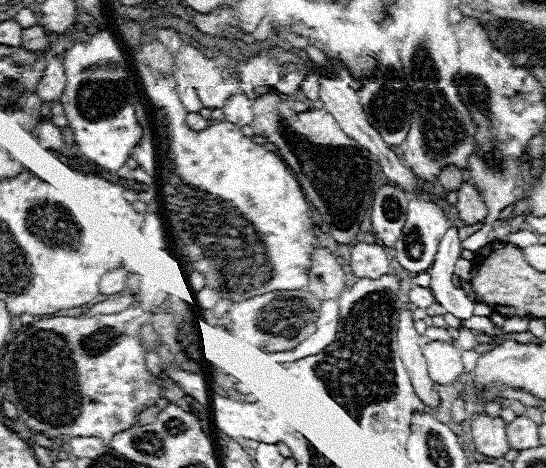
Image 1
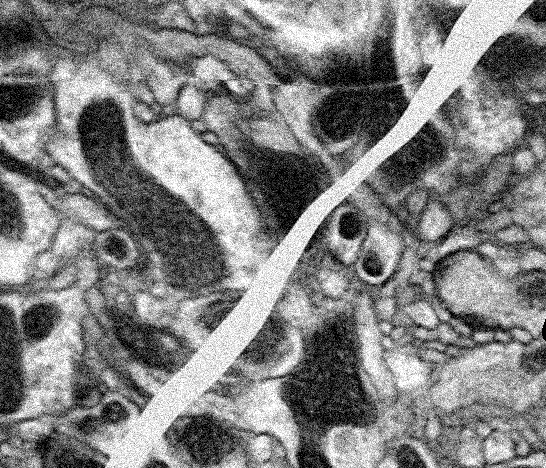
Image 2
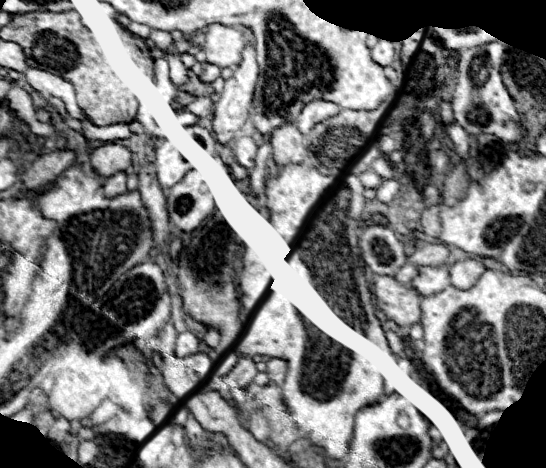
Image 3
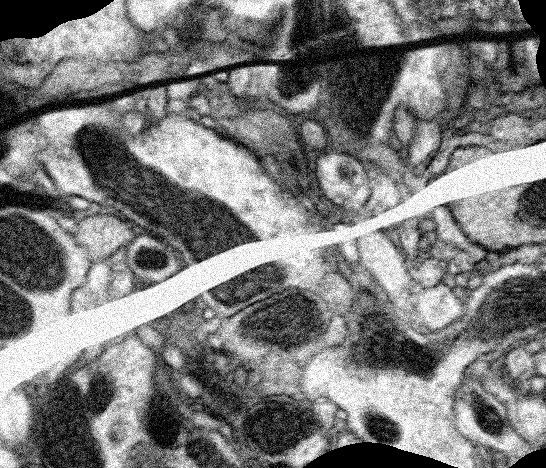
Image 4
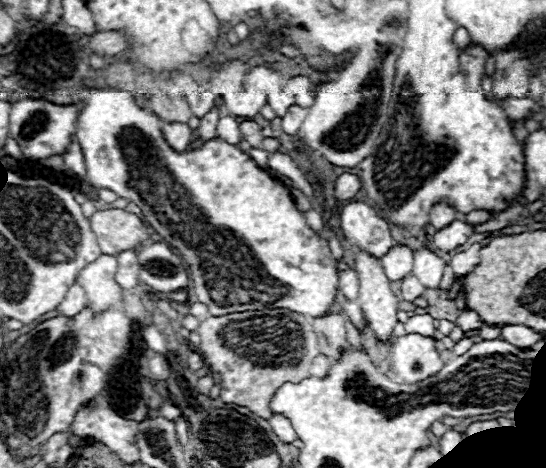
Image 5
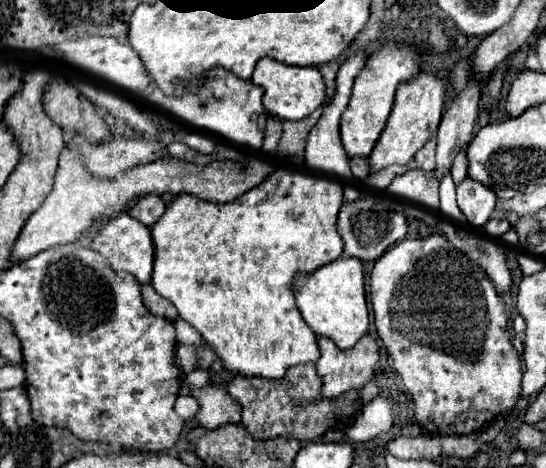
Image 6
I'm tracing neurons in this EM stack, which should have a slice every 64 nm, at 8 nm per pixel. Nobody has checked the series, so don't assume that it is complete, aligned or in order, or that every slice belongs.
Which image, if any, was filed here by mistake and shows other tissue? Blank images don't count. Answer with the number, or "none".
6

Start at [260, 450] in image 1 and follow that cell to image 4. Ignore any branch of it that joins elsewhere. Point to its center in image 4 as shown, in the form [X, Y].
[324, 407]

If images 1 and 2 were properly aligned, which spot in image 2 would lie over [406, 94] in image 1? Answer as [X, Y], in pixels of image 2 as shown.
[364, 97]

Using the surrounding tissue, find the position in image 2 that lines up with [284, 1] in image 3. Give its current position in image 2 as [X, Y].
[376, 441]

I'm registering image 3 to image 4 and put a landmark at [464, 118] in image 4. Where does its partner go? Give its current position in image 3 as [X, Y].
[71, 137]

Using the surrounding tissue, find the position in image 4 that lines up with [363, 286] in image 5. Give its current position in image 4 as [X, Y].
[360, 243]

